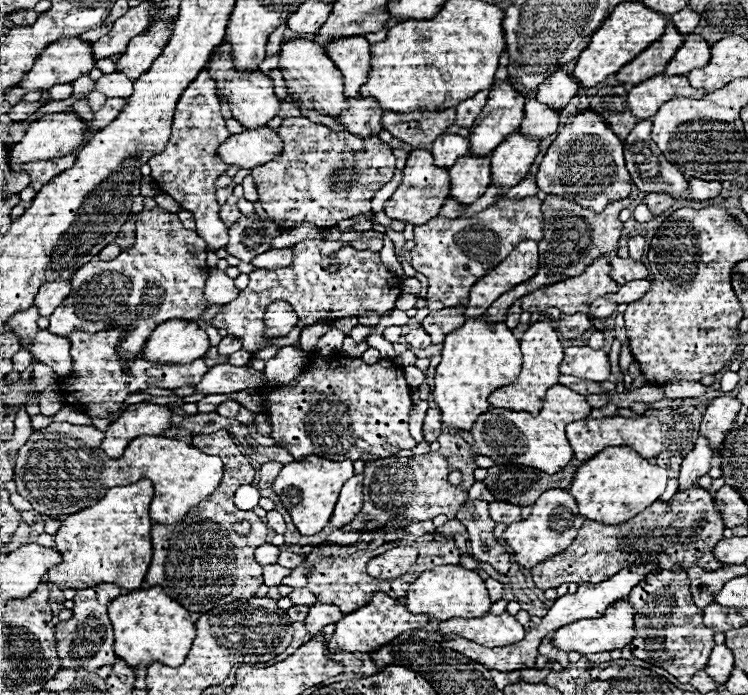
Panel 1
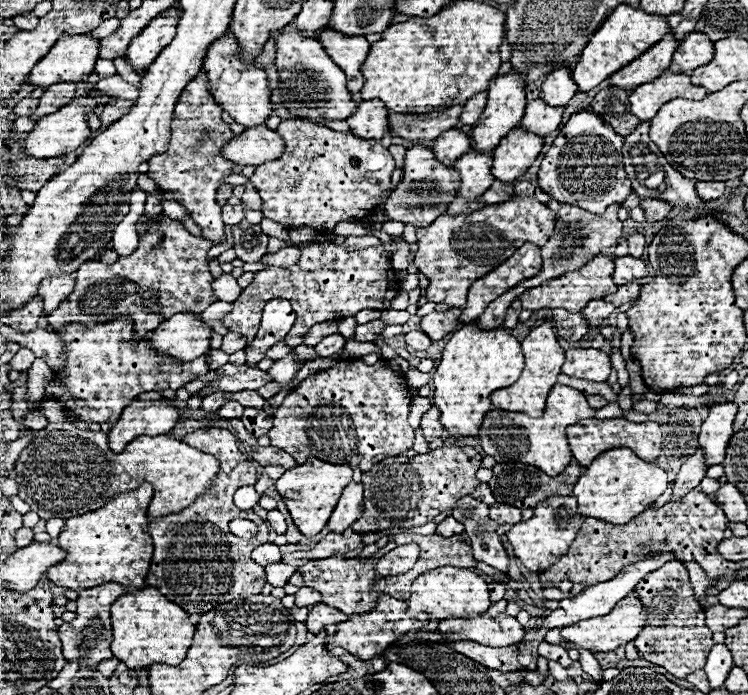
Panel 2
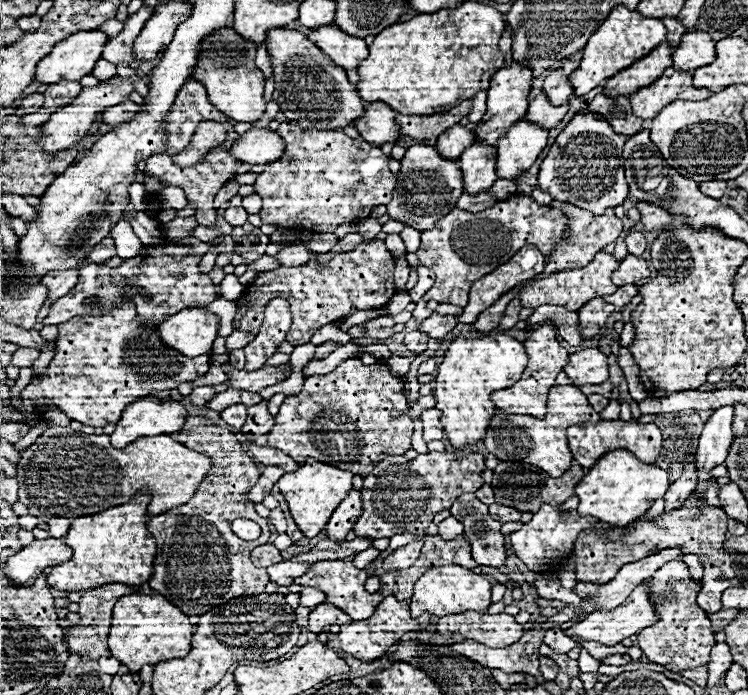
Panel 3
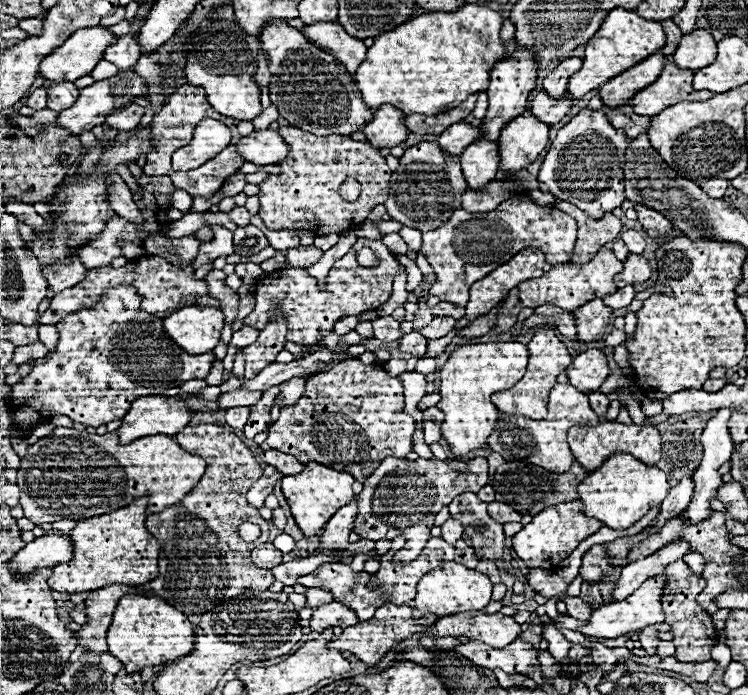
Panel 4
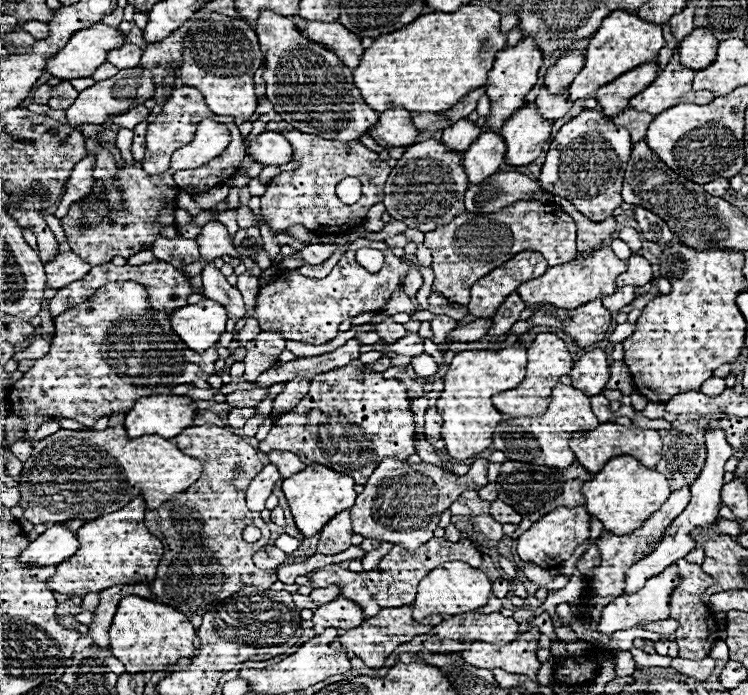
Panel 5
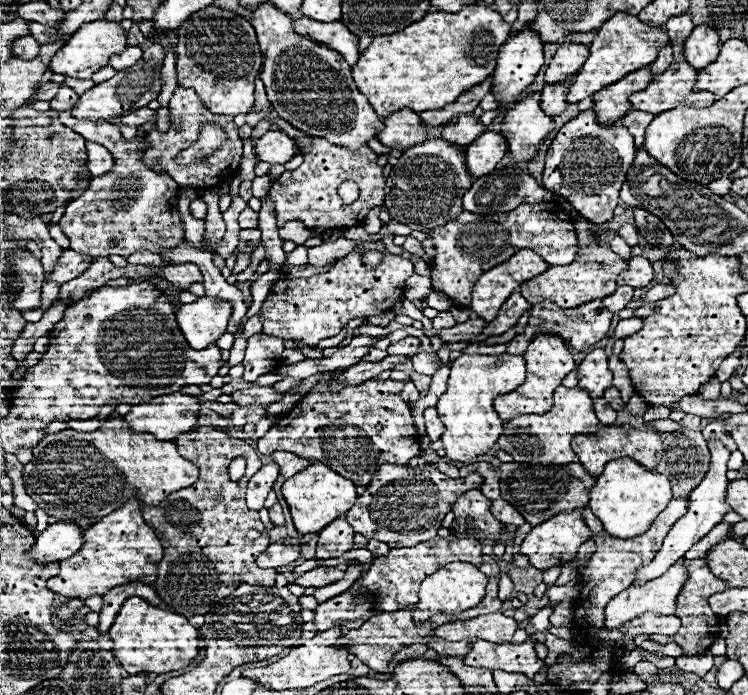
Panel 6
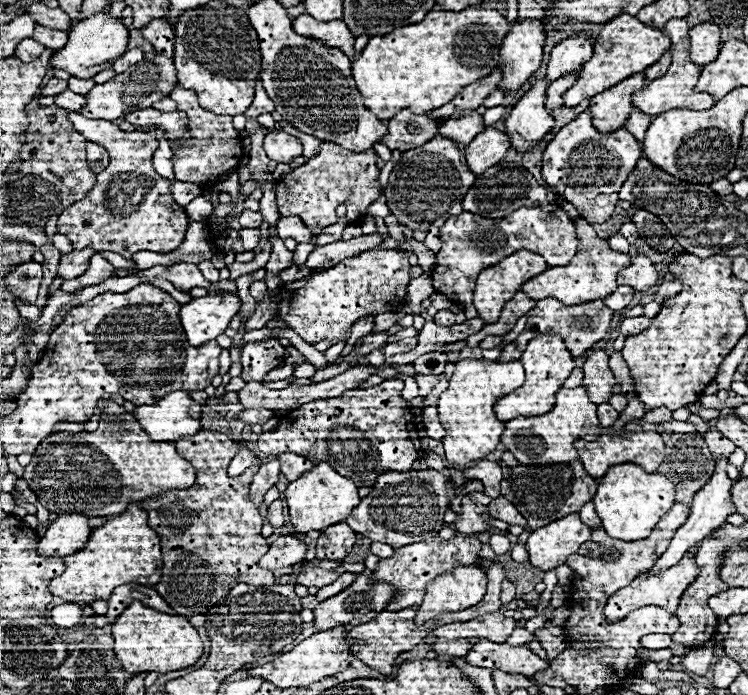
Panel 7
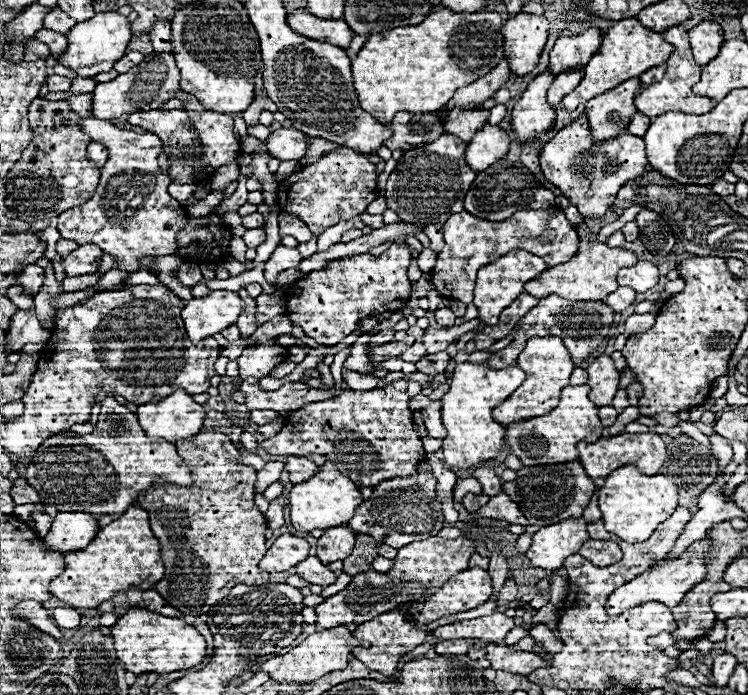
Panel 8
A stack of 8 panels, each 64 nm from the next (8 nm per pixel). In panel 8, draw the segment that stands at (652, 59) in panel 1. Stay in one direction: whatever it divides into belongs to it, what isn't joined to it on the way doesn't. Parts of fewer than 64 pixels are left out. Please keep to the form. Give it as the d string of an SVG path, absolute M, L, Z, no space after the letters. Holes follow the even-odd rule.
M630 78L620 86L594 96L586 102L586 116L594 138L606 140L628 128L632 114L636 112L634 94L640 90L640 78Z

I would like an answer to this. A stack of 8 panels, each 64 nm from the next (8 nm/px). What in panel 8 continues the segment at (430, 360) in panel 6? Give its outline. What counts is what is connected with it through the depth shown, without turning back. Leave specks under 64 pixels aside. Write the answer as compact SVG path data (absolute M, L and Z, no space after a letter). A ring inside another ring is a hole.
M440 352L440 354L428 354L424 356L422 360L416 362L416 368L418 372L422 374L428 374L428 376L436 376L436 374L442 374L446 370L446 364L450 362L450 356L446 352Z

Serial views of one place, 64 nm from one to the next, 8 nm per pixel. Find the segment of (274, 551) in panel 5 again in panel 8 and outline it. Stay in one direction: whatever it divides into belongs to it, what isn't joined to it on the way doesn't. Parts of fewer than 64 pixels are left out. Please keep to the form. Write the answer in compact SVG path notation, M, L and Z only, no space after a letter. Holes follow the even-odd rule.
M282 534L260 560L260 568L268 572L286 572L302 562L302 558L308 558L308 548L310 546L304 538Z

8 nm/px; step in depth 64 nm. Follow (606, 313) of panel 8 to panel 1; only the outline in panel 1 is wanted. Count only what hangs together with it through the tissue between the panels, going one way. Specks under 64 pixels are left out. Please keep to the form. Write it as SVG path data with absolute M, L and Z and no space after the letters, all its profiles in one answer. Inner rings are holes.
M598 298L590 304L590 314L592 314L592 318L598 318L598 320L608 318L614 310L616 310L616 304L606 300L606 298Z

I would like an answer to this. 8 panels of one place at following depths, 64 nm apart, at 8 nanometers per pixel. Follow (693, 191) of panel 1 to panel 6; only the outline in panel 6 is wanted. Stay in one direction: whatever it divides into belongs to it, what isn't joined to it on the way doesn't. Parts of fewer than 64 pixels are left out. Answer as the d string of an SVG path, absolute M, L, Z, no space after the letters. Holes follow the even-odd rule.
M718 178L718 180L714 180L714 182L710 182L710 184L708 184L708 190L710 190L712 194L724 196L724 194L728 194L728 192L730 192L730 186L732 186L730 178Z

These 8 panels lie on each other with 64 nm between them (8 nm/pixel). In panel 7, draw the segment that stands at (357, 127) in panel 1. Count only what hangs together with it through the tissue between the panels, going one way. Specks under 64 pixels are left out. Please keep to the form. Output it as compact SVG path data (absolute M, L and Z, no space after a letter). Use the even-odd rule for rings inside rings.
M400 110L388 120L388 134L380 140L390 150L410 150L432 140L438 134L438 124L430 122L424 114L412 114L410 110Z

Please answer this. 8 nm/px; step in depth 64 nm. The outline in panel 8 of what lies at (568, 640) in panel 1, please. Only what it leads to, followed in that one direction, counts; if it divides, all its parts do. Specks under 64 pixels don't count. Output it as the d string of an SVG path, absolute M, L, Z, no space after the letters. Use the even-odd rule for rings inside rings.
M710 538L702 540L702 542L694 542L688 546L688 550L676 558L674 562L656 562L648 572L640 574L638 578L630 580L626 586L620 586L614 594L610 594L608 604L606 604L606 612L610 616L620 616L624 610L646 604L646 602L662 602L668 608L678 606L678 602L684 598L686 590L690 590L690 586L702 582L704 578L704 558L703 555L708 551L710 546Z

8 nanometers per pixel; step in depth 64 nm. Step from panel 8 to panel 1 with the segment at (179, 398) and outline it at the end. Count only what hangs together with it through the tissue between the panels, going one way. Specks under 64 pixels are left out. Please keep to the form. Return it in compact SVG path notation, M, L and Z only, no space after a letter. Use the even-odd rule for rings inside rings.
M140 402L128 406L126 412L104 430L102 438L104 454L108 458L120 458L134 438L144 434L160 436L164 430L170 428L170 414L172 410L160 404Z

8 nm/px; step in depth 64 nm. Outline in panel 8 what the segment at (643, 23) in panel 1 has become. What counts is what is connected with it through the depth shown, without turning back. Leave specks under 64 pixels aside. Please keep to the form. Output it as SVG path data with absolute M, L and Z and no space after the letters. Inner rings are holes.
M622 18L618 20L614 26L610 26L604 34L602 34L602 44L600 50L592 56L592 60L584 66L584 78L582 82L562 98L562 106L572 112L578 104L588 102L590 98L618 86L620 82L626 82L634 76L640 76L642 72L662 64L664 60L670 58L672 54L672 46L662 38L660 32L654 32L646 26L642 26L636 18Z

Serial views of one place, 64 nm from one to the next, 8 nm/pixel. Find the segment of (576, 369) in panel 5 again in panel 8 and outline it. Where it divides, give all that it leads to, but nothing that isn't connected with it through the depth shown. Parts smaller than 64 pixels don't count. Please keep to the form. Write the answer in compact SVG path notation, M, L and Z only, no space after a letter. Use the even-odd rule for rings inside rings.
M600 354L598 358L594 358L590 362L586 372L588 372L586 384L590 386L588 398L596 406L608 406L612 402L612 398L618 390L618 382L620 382L620 374L616 372L612 358L606 354Z

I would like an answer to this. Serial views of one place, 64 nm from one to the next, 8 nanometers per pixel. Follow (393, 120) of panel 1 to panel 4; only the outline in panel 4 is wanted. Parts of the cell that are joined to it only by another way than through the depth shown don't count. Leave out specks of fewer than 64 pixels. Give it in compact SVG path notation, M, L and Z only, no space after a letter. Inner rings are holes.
M476 94L466 98L458 108L442 112L438 116L422 116L422 114L410 114L404 118L406 128L412 134L442 134L446 128L450 128L456 122L462 122L472 110L474 110L474 102L476 102Z

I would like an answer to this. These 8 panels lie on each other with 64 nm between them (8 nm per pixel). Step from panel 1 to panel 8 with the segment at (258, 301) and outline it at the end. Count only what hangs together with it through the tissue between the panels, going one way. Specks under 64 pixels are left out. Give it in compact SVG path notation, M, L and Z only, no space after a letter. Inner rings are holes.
M392 244L380 256L358 254L330 262L330 266L310 272L286 288L286 316L294 326L302 328L304 336L334 346L352 334L360 320L404 308L410 298L410 280L406 276L410 258L408 248Z

